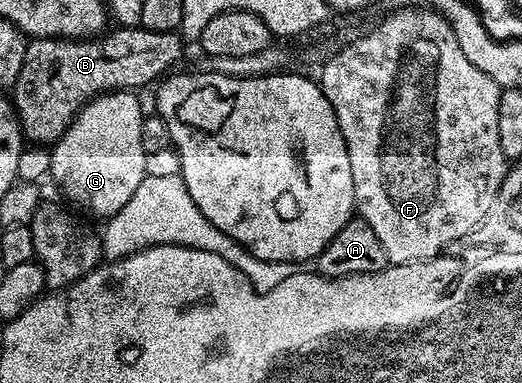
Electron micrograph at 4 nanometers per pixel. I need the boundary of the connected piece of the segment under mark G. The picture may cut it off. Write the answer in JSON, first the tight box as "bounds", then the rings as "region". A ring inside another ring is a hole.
{"bounds":[50,91,147,218],"region":[[[134,91],[104,92],[89,101],[75,115],[75,121],[65,130],[63,137],[55,141],[51,148],[50,179],[76,204],[95,216],[106,218],[117,214],[129,198],[137,191],[137,186],[147,177],[147,152],[141,146],[141,126],[145,119],[145,111],[139,105]]]}

